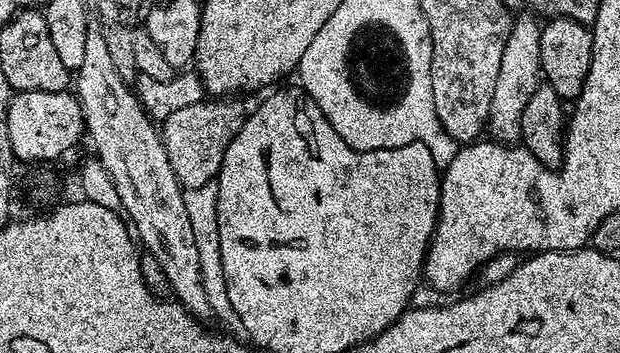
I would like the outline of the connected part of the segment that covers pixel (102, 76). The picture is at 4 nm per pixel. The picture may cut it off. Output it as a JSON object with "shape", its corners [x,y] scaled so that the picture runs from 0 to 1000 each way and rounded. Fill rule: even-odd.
{"shape":[[[152,54],[144,57],[142,65],[137,161],[134,161],[132,184],[123,195],[119,258],[129,289],[129,306],[134,309],[137,368],[140,385],[148,394],[153,422],[150,431],[171,479],[174,499],[184,513],[190,569],[198,606],[210,623],[210,643],[218,674],[229,691],[231,708],[247,722],[261,751],[282,856],[292,858],[318,904],[340,907],[344,890],[339,875],[339,850],[332,841],[332,807],[326,807],[326,739],[319,739],[319,683],[313,683],[313,649],[300,603],[298,533],[292,530],[279,470],[274,467],[256,363],[234,320],[215,249],[192,215],[190,195],[181,178],[166,79]]]}

